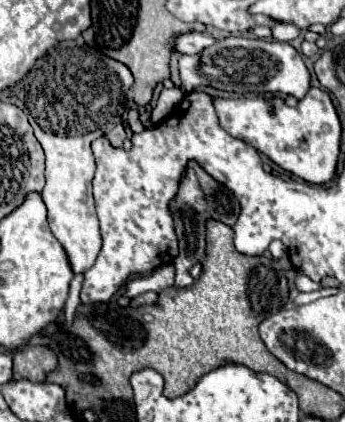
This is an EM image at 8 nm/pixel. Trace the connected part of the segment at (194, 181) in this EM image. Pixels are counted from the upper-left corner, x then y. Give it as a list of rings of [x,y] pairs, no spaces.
[[[188,161],[188,167],[186,167],[186,173],[178,187],[178,193],[170,203],[170,211],[174,217],[174,231],[178,235],[178,247],[180,247],[180,253],[174,259],[174,265],[176,265],[176,283],[174,285],[190,287],[194,283],[194,279],[188,275],[188,269],[204,257],[204,249],[206,249],[206,229],[204,229],[206,221],[216,219],[216,221],[222,221],[222,223],[234,227],[234,223],[240,215],[240,203],[228,187],[214,181],[196,161]]]

